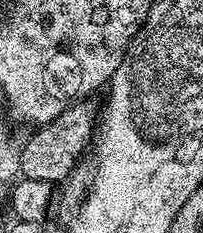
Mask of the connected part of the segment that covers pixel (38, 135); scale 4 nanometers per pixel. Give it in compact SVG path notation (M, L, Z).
M80 101L73 104L65 113L53 117L53 121L36 126L35 131L20 146L20 171L24 179L45 181L52 185L59 185L67 176L80 166L83 150L90 148L93 136L97 131L97 111L91 101Z

